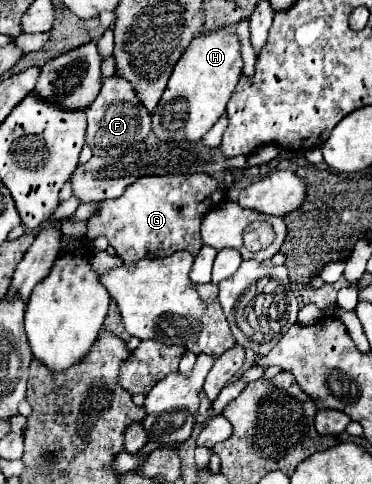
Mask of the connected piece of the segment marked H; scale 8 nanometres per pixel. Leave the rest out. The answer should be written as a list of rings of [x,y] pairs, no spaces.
[[[234,27],[196,35],[170,75],[160,105],[152,115],[152,131],[162,141],[200,141],[224,113],[240,73],[242,57]]]

